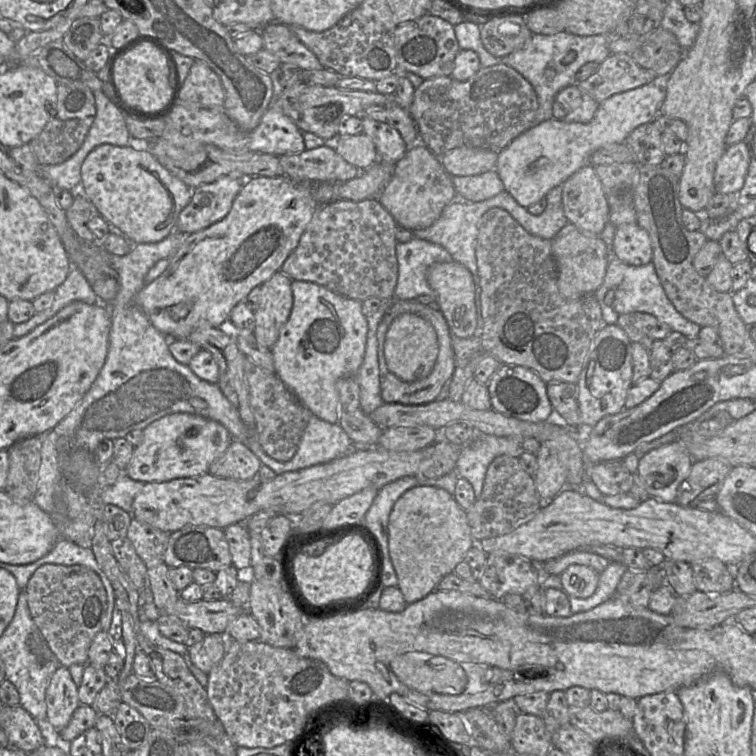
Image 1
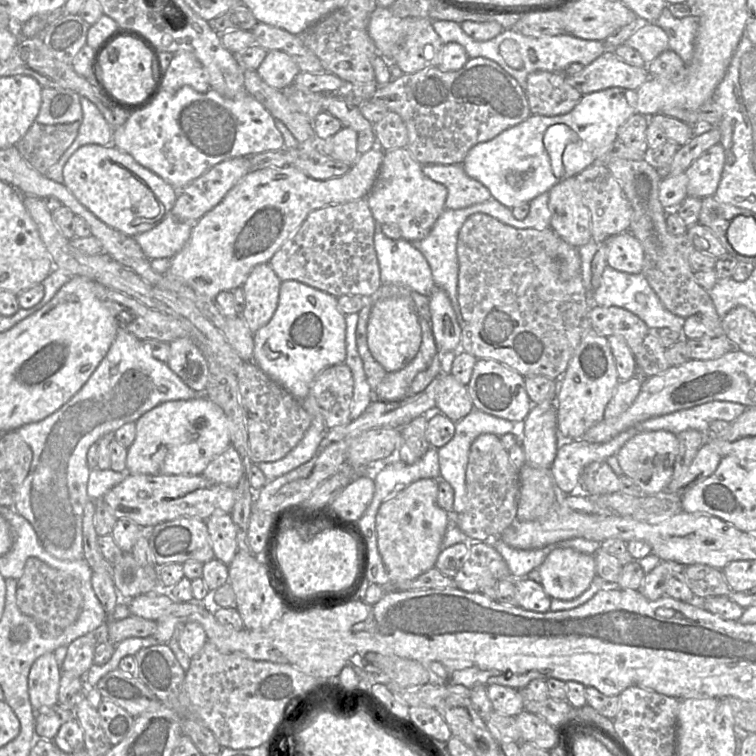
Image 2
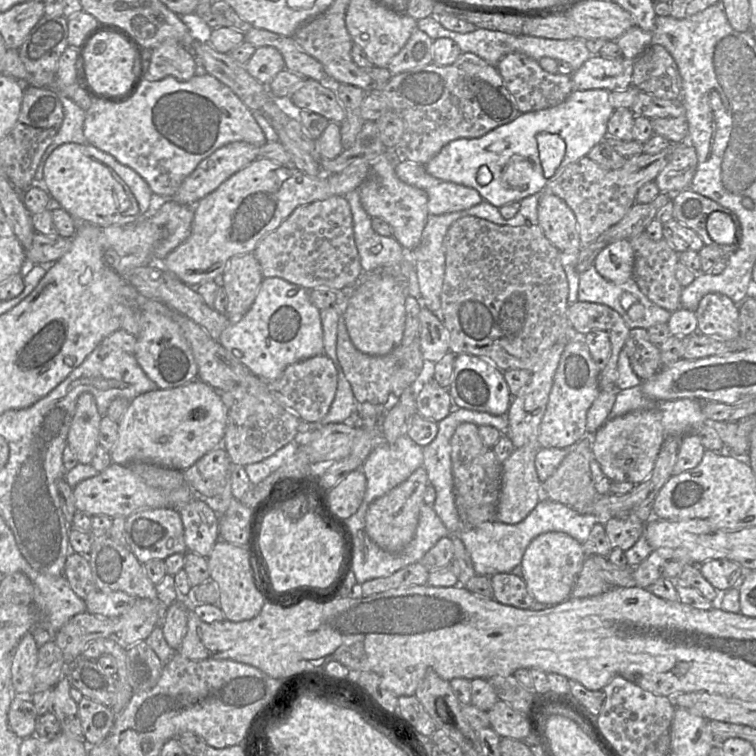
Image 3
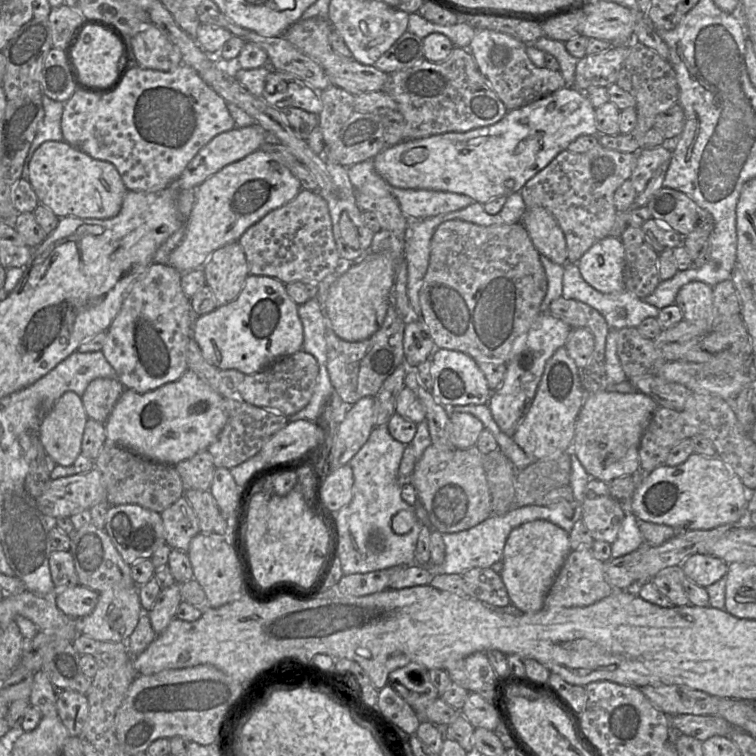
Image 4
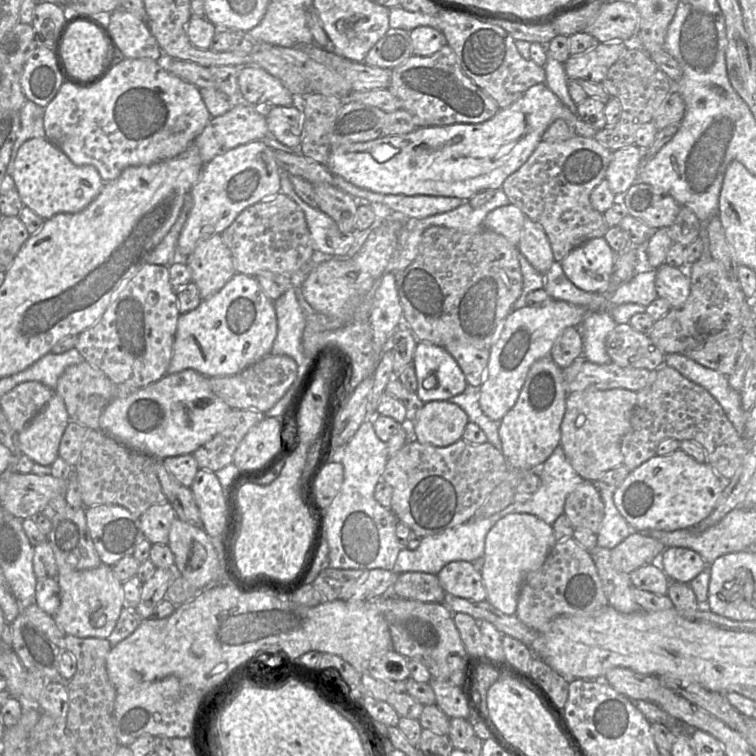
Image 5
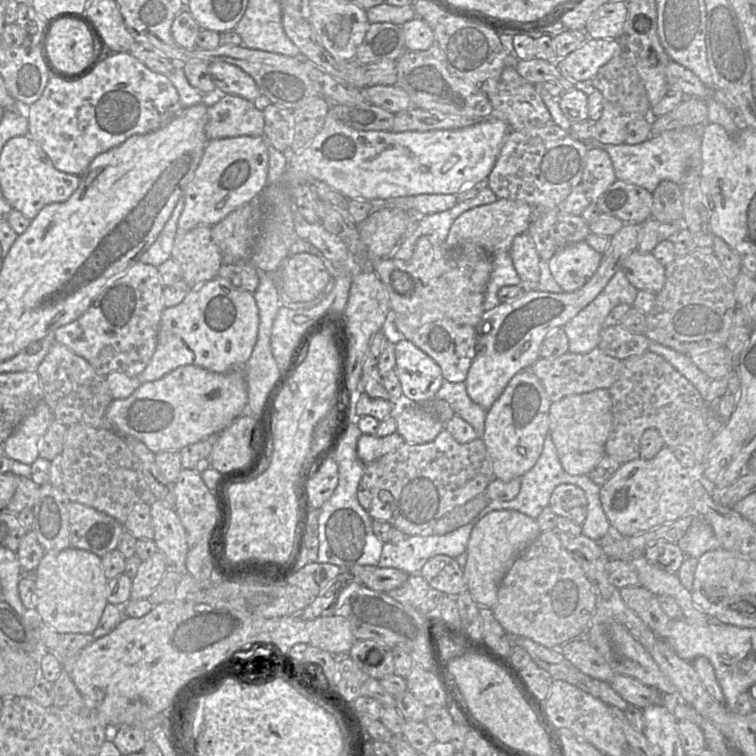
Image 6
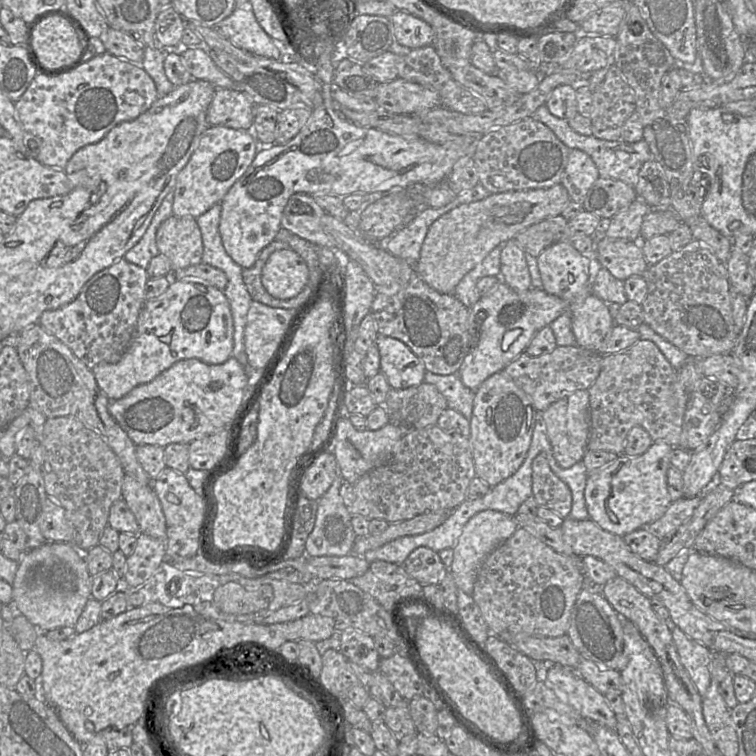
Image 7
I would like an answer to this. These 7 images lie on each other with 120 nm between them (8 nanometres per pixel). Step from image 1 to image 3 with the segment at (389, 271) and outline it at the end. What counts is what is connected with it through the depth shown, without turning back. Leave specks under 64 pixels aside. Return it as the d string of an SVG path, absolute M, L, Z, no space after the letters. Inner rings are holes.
M343 196L297 207L278 228L259 241L253 254L264 277L282 278L308 290L355 287L363 275L350 205Z

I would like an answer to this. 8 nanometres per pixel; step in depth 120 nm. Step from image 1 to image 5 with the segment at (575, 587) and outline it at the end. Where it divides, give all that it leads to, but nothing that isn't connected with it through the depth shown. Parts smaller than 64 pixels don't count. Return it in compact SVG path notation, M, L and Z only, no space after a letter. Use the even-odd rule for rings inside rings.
M512 513L498 520L486 536L484 564L480 570L487 592L486 601L505 614L515 614L519 592L526 575L538 570L543 565L555 542L552 525L533 514Z

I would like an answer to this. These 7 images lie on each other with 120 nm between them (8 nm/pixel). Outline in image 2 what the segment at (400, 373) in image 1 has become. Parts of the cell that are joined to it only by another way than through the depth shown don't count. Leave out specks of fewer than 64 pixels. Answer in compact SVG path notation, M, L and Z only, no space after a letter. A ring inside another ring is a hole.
M409 295L371 298L371 302L359 311L358 333L367 335L371 355L387 372L399 371L406 367L419 351L422 332L418 314Z

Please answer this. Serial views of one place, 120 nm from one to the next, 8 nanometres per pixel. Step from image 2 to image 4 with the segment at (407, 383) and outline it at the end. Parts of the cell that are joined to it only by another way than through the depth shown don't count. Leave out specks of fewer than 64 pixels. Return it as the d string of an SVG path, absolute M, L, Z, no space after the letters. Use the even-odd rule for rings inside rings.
M391 305L388 309L386 318L382 324L382 326L375 332L371 337L368 339L365 339L360 342L348 342L345 340L342 340L338 335L334 333L334 331L331 329L330 323L328 319L325 317L325 326L326 326L326 331L325 331L325 342L326 342L326 350L327 350L327 368L328 368L328 373L330 377L331 384L335 390L335 392L339 395L340 399L346 403L349 404L355 404L357 401L359 401L361 398L364 397L374 397L379 390L381 389L382 385L384 382L395 372L397 368L399 368L401 365L404 365L404 351L403 351L403 338L404 338L404 329L406 326L406 323L404 320L398 315L395 307Z

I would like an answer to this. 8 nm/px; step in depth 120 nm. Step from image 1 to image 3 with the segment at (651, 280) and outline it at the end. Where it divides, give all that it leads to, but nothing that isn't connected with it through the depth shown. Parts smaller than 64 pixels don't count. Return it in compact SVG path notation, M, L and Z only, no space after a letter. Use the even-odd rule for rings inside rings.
M592 266L579 274L577 298L582 302L604 304L617 311L628 327L648 329L656 324L667 324L671 312L650 301L639 289L633 278L622 284L615 284L602 277Z

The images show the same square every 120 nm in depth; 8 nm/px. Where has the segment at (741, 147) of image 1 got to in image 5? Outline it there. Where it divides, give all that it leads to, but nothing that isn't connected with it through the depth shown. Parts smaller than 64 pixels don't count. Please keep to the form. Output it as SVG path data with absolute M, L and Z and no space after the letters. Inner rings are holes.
M635 145L613 151L605 180L616 196L637 182L638 170L645 156L646 149Z

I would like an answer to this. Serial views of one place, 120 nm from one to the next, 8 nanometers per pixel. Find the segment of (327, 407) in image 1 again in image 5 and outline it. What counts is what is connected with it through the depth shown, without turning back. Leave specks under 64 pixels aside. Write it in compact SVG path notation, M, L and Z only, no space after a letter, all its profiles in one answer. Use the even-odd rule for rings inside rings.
M236 273L221 290L202 300L196 309L180 314L167 374L192 369L206 377L235 375L270 354L277 330L274 301L264 293L254 277Z

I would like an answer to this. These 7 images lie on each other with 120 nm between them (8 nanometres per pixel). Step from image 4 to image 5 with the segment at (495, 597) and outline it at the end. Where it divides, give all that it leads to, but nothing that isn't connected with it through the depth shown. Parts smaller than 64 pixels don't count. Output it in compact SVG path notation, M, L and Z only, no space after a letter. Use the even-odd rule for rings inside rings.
M451 562L438 572L437 577L447 595L476 602L487 600L481 572L470 562Z

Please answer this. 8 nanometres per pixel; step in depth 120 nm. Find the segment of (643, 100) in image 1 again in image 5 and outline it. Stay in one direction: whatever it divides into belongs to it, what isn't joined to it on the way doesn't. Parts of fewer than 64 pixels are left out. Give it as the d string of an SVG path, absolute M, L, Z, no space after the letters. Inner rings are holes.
M539 83L484 122L420 127L404 135L383 136L367 142L341 146L331 152L326 167L352 184L377 193L447 196L467 201L481 191L501 189L506 178L528 160L543 140L545 131L557 119L563 119L576 135L582 137L593 137L597 131L583 122L575 111L565 106L545 83Z

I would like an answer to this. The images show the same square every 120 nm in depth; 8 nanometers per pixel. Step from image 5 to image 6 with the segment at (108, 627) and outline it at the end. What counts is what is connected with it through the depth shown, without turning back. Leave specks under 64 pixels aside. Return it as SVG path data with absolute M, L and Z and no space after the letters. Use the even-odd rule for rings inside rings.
M72 546L58 553L46 552L32 576L35 580L35 610L43 622L59 634L92 634L95 631L108 604L108 579L99 556Z

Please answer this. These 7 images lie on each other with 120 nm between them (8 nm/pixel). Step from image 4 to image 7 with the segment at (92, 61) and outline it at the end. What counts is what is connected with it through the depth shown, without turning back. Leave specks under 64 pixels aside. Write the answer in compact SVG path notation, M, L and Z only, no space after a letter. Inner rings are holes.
M47 14L31 26L29 48L47 68L73 67L84 53L76 27L67 14Z

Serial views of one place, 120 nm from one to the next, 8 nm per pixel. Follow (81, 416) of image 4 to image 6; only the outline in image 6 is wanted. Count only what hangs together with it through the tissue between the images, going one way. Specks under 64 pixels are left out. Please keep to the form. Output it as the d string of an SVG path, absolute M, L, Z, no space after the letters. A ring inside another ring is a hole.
M39 403L2 443L8 458L31 465L39 458L38 442L54 421L50 407Z

